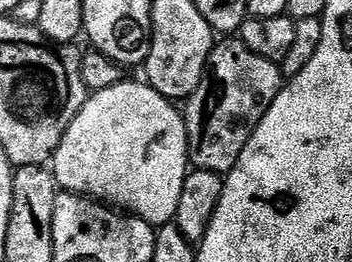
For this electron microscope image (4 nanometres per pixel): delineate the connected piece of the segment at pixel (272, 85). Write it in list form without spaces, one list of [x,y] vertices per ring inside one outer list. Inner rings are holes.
[[[241,41],[215,42],[206,62],[206,73],[196,93],[192,93],[184,103],[191,164],[199,171],[211,171],[223,177],[229,175],[230,170],[240,161],[240,153],[244,153],[244,145],[248,145],[252,133],[268,113],[272,101],[276,101],[276,97],[282,92],[283,86],[284,76],[279,64],[252,53],[252,49],[245,47]]]

